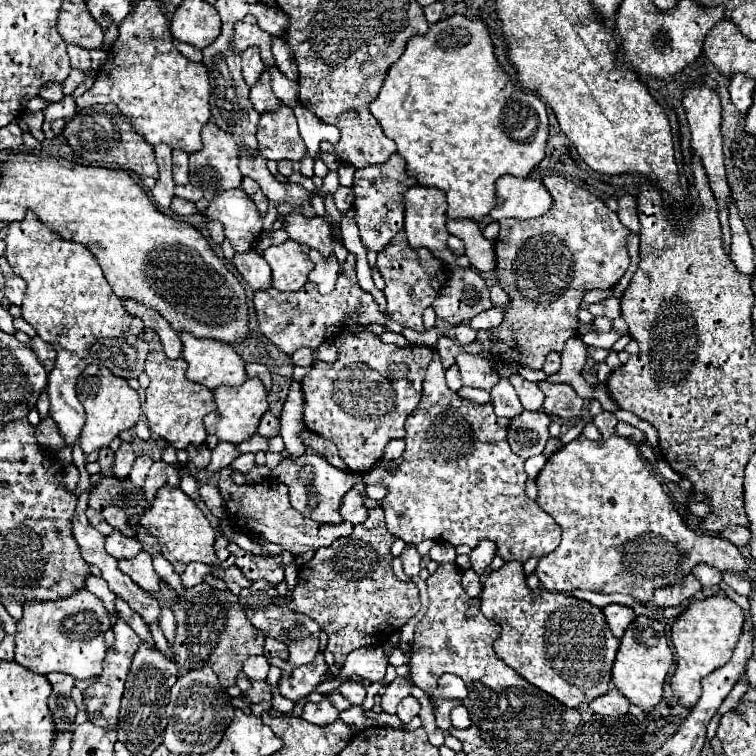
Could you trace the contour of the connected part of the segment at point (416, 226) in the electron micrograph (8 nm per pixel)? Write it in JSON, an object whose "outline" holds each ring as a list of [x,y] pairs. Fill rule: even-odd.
{"outline":[[[422,185],[408,187],[408,191],[404,193],[404,231],[408,235],[410,247],[430,249],[430,253],[434,253],[434,257],[442,259],[442,265],[448,271],[454,271],[458,267],[470,267],[470,261],[466,259],[466,255],[456,255],[448,247],[450,233],[446,231],[446,197],[444,197],[444,191],[440,191],[436,187],[422,187]]]}

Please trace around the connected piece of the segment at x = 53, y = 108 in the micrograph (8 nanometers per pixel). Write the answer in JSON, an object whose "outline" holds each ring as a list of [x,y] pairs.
{"outline":[[[66,95],[64,99],[60,101],[54,101],[54,103],[48,103],[48,107],[44,109],[44,117],[46,117],[46,123],[52,123],[56,119],[70,119],[76,115],[76,99],[72,95]]]}

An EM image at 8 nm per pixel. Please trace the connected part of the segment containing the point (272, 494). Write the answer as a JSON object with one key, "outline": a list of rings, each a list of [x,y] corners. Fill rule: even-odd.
{"outline":[[[230,467],[222,469],[220,485],[218,485],[220,495],[226,503],[226,515],[228,515],[228,521],[232,527],[238,527],[242,533],[246,533],[250,537],[260,537],[260,539],[278,543],[284,549],[288,549],[292,555],[300,555],[306,551],[316,551],[320,547],[328,547],[334,539],[352,533],[352,523],[338,523],[338,525],[326,523],[324,525],[324,523],[316,523],[314,519],[308,519],[302,513],[294,511],[294,507],[290,507],[288,487],[274,477],[268,477],[256,485],[234,485],[230,475],[232,475]]]}

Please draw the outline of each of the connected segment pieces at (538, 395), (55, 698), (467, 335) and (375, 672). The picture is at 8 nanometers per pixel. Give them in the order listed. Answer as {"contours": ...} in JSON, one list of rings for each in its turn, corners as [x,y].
{"contours":[[[[514,373],[508,381],[510,381],[512,387],[516,389],[516,393],[518,393],[520,403],[522,403],[524,409],[528,409],[528,411],[540,411],[540,409],[542,409],[544,393],[540,391],[538,383],[532,383],[532,381],[520,377],[518,373]]],[[[48,673],[46,677],[52,683],[52,695],[48,697],[48,707],[56,725],[56,735],[60,735],[64,727],[72,731],[76,727],[74,719],[78,713],[76,703],[70,697],[70,691],[74,687],[74,677],[64,673]]],[[[456,325],[456,331],[454,331],[454,337],[460,345],[468,345],[468,343],[474,343],[476,341],[476,331],[468,325]]],[[[362,647],[348,655],[346,663],[340,667],[340,673],[336,679],[348,681],[352,675],[358,675],[360,679],[382,681],[384,679],[384,657],[382,647]]]]}

